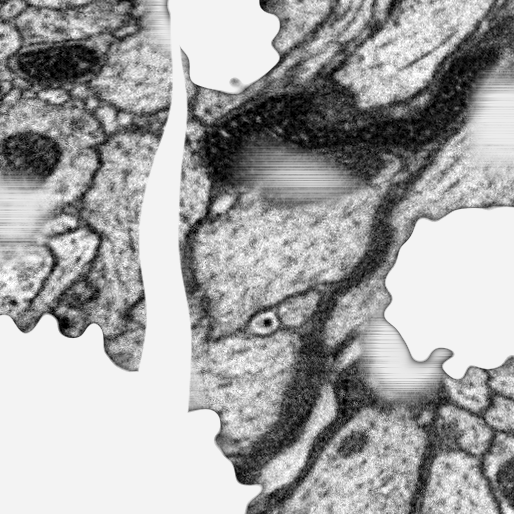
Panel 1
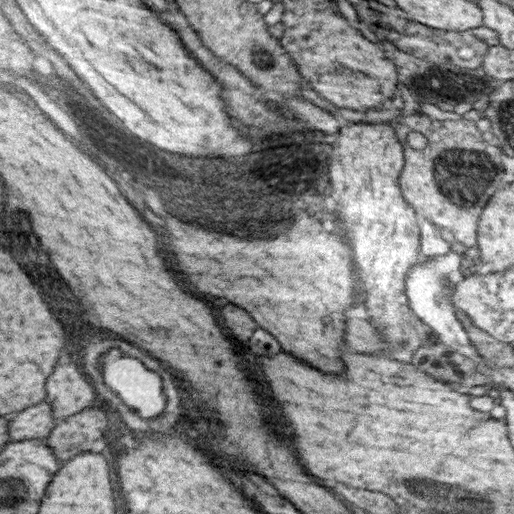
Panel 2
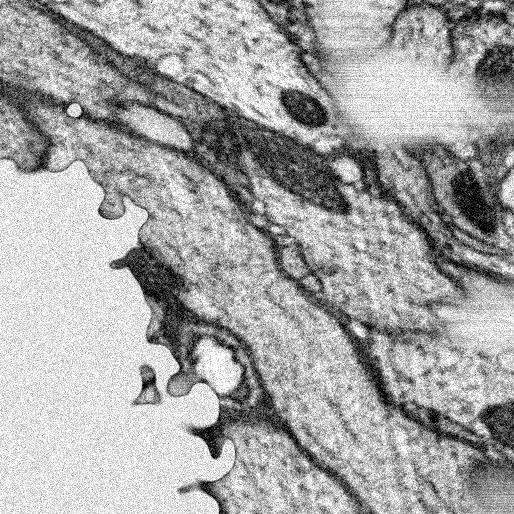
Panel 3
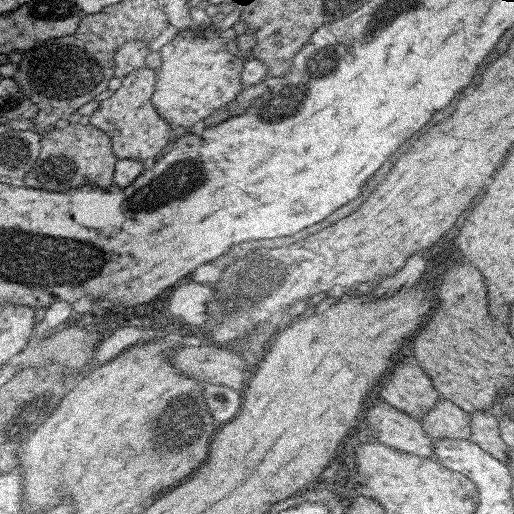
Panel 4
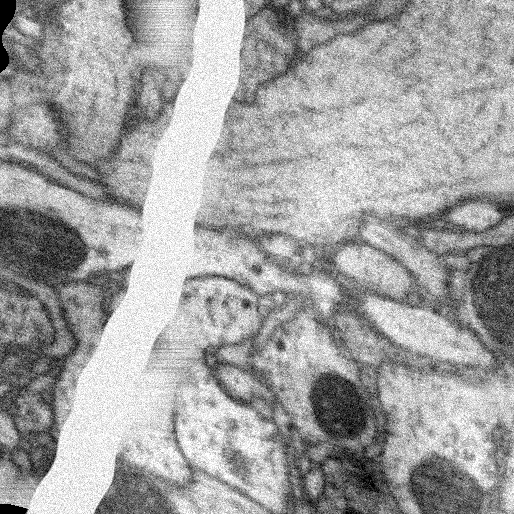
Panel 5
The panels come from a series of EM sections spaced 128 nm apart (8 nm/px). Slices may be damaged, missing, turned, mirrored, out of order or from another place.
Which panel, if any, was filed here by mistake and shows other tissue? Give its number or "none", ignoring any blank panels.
5

